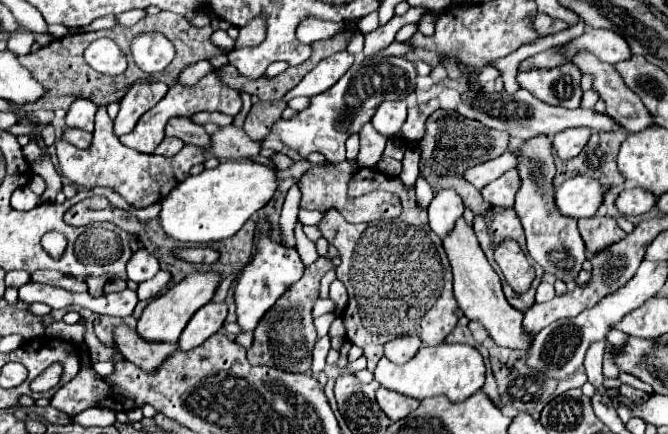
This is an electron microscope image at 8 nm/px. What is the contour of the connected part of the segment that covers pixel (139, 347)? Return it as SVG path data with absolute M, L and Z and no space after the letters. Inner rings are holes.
M117 326L113 330L113 344L125 360L141 366L143 370L157 370L165 358L177 350L175 344L147 342L145 338L139 338L137 330L129 326Z

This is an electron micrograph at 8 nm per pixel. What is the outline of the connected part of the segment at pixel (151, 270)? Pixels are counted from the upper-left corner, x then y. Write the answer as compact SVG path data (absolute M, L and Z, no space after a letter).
M139 248L131 254L131 260L127 262L127 278L133 282L143 282L153 278L159 272L159 262L153 254L149 254L145 248Z

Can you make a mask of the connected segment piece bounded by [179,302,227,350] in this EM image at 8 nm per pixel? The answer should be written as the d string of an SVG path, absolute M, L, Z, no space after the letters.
M209 302L203 308L195 312L195 316L189 320L187 328L183 330L179 338L181 350L191 350L199 344L203 344L209 336L219 332L227 316L227 304L225 302Z

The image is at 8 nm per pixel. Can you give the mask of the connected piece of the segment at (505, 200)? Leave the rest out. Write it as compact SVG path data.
M507 170L503 176L499 176L495 182L491 182L487 188L483 188L481 194L491 206L513 208L519 186L521 186L521 180L519 180L517 170Z

